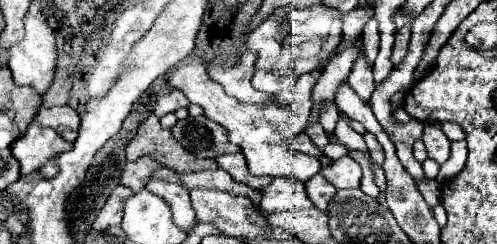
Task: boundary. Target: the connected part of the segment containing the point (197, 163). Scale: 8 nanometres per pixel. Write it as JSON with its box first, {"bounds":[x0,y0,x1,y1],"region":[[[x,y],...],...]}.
{"bounds":[127,114,217,172],"region":[[[151,114],[139,126],[135,138],[127,146],[127,160],[137,160],[141,156],[151,156],[175,172],[199,172],[217,168],[215,160],[199,160],[181,144],[177,144],[177,140],[171,136],[171,130],[163,128],[155,114]]]}

